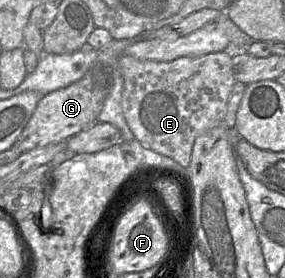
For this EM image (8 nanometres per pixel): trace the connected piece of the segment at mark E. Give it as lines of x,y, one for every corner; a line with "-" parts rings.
232,51
184,56
172,61
138,59
122,54
118,67
124,79
121,108
134,138
146,148
168,156
188,168
195,139
210,129
223,124
227,104
236,80
232,72

